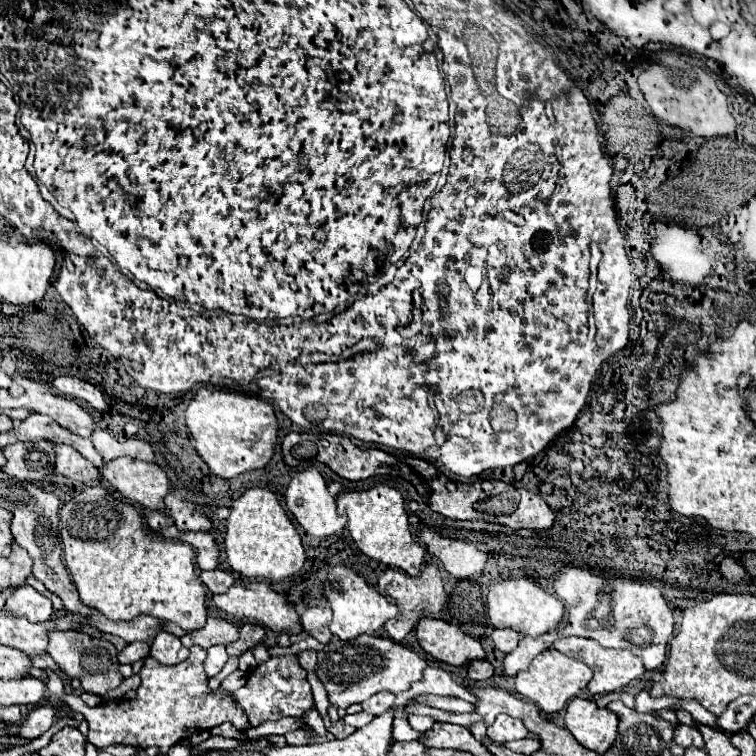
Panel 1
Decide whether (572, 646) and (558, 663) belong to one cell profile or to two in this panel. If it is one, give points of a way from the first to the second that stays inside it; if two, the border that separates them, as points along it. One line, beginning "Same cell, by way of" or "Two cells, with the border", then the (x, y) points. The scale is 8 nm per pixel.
Two cells, with the border (553, 647), (575, 660), (580, 660), (593, 670), (593, 678), (591, 678), (586, 687), (587, 692)

